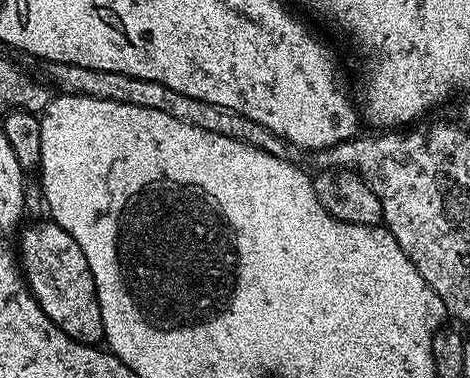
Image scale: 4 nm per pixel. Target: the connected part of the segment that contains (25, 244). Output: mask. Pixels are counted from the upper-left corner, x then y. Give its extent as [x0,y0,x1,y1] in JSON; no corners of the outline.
[17,221,104,344]

